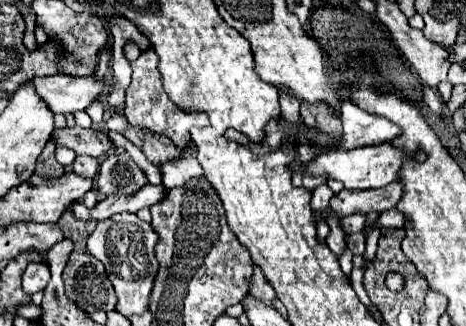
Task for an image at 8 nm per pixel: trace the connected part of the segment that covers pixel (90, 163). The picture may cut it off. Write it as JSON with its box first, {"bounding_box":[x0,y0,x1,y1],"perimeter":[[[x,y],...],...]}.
{"bounding_box":[73,157,99,179],"perimeter":[[[77,157],[75,163],[73,163],[73,171],[79,175],[79,177],[85,177],[85,179],[95,179],[97,177],[97,169],[99,169],[99,161],[95,157]]]}

